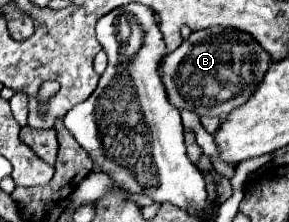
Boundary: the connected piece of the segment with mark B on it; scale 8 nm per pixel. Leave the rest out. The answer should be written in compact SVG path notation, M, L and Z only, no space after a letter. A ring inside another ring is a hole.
M203 29L193 31L175 51L167 53L159 65L161 81L165 85L169 103L181 109L193 109L199 117L217 115L225 117L233 109L245 105L249 97L257 91L257 85L265 77L271 65L269 53L249 37L249 33L241 33L239 29ZM241 63L241 69L239 69ZM221 87L229 87L233 93L231 97L223 97L213 93Z

